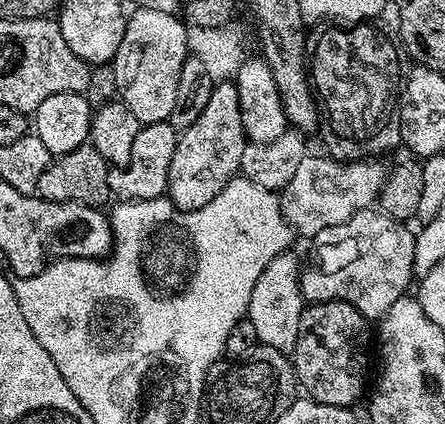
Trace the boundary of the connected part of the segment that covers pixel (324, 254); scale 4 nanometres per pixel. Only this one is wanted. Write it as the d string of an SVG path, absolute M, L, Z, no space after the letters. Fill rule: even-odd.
M366 209L363 211L356 211L346 223L335 225L331 229L321 231L318 235L312 236L311 243L313 243L313 256L309 259L309 264L304 264L303 270L300 272L300 286L301 293L310 304L314 303L350 303L357 312L366 320L377 321L382 315L385 315L391 309L391 305L395 305L395 301L399 301L408 292L406 291L413 275L415 277L415 263L414 263L414 245L416 243L416 234L412 234L404 222L391 219L388 215L382 213L377 209Z

